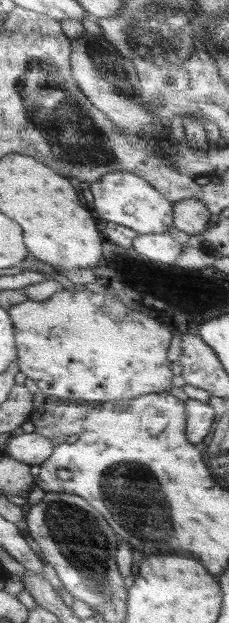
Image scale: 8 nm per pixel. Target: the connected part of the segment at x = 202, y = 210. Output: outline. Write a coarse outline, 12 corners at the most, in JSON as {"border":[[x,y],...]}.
{"border":[[200,198],[176,203],[174,226],[189,235],[211,227],[212,210]]}

